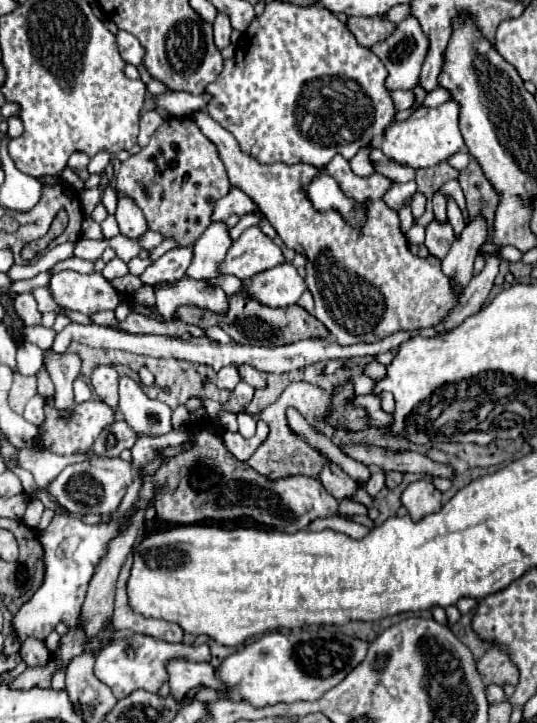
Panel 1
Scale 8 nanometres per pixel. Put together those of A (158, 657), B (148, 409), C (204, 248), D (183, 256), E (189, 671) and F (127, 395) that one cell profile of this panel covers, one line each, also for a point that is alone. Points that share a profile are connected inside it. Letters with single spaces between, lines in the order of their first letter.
A
B F
C
D
E

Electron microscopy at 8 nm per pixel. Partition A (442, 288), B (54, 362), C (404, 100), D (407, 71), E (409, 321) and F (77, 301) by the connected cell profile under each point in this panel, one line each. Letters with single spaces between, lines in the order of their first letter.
A E
B
C
D
F

